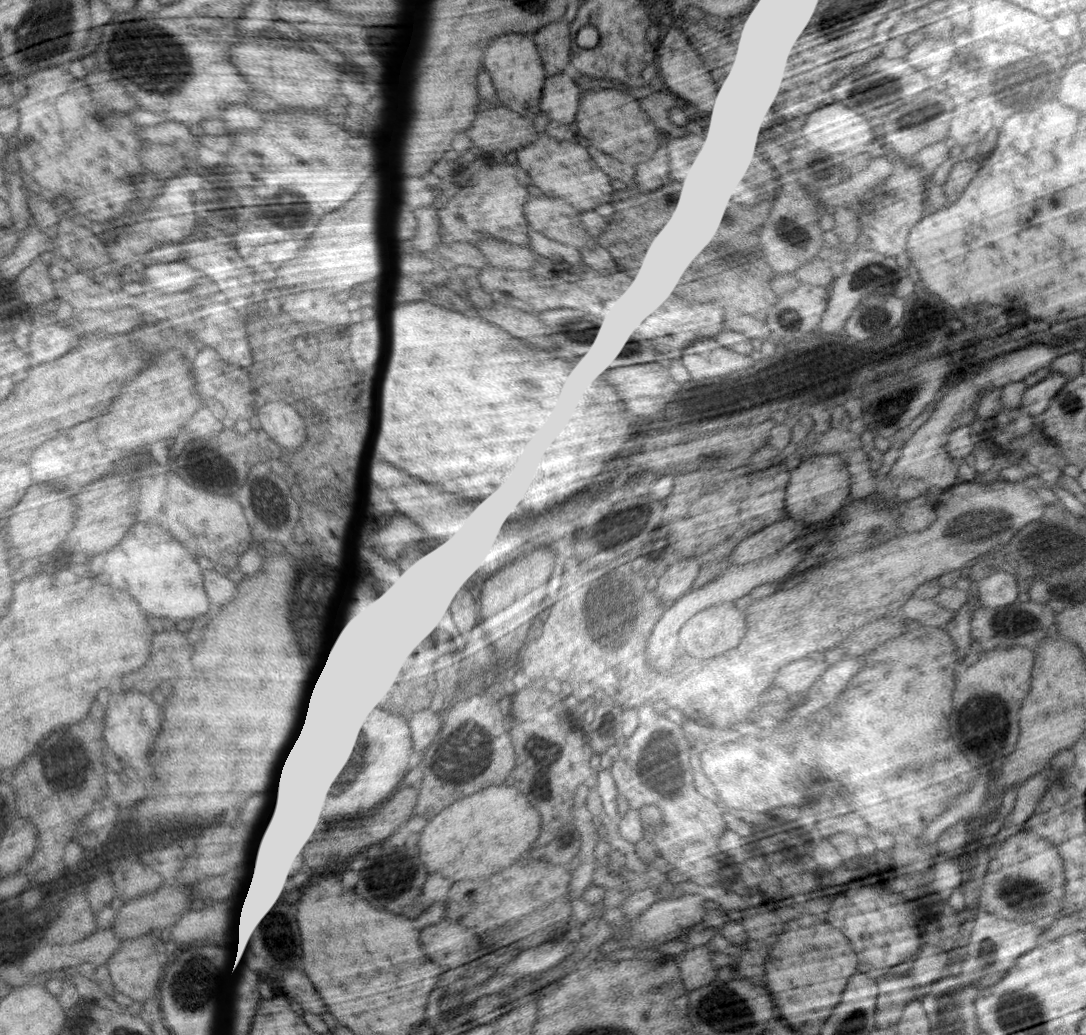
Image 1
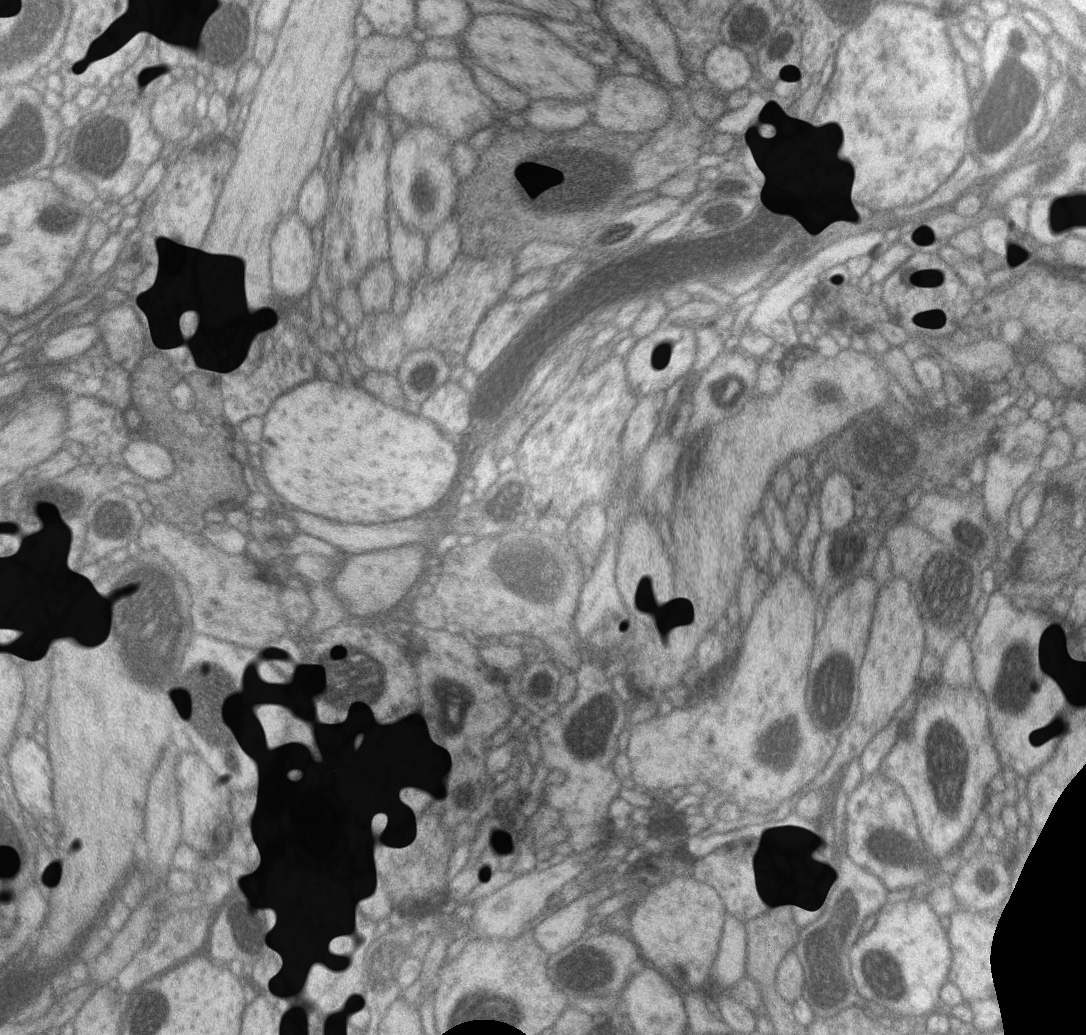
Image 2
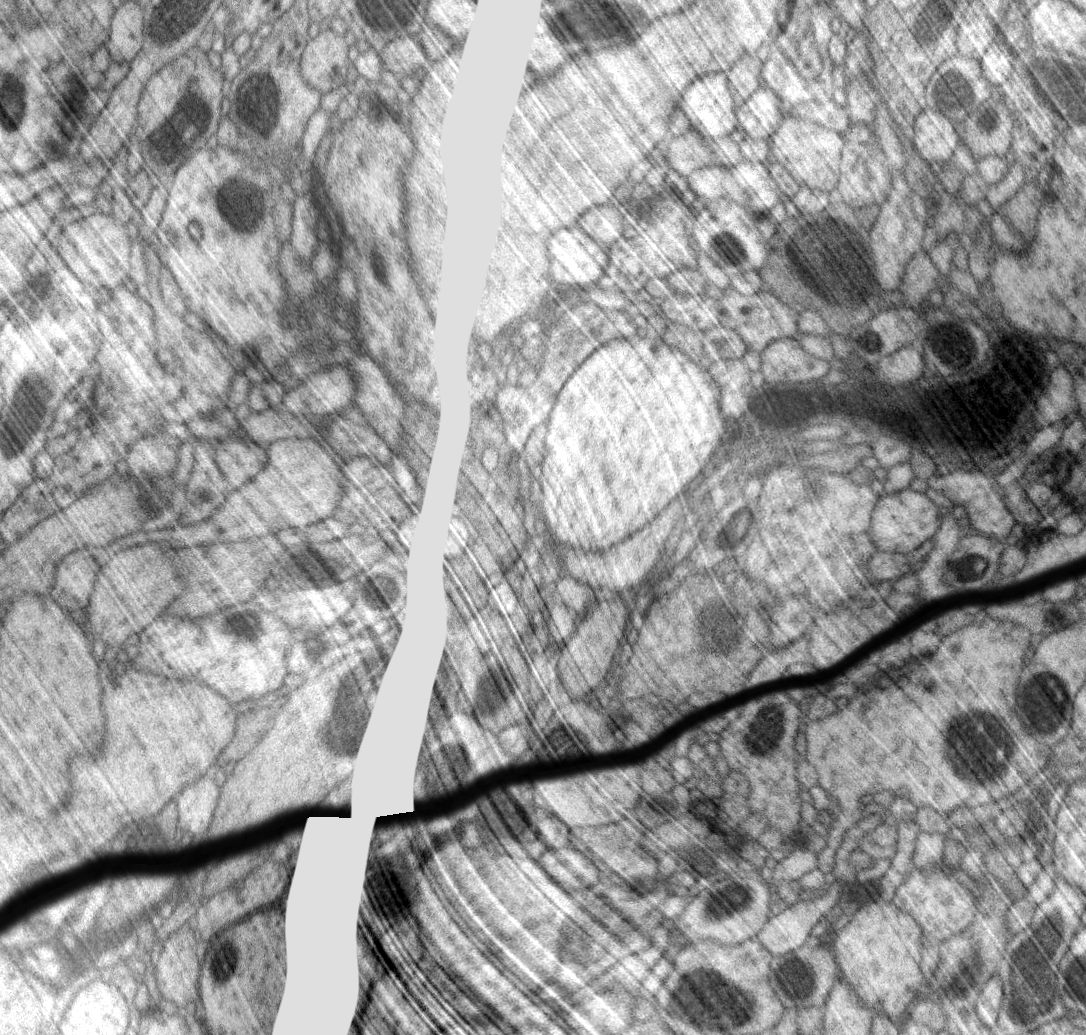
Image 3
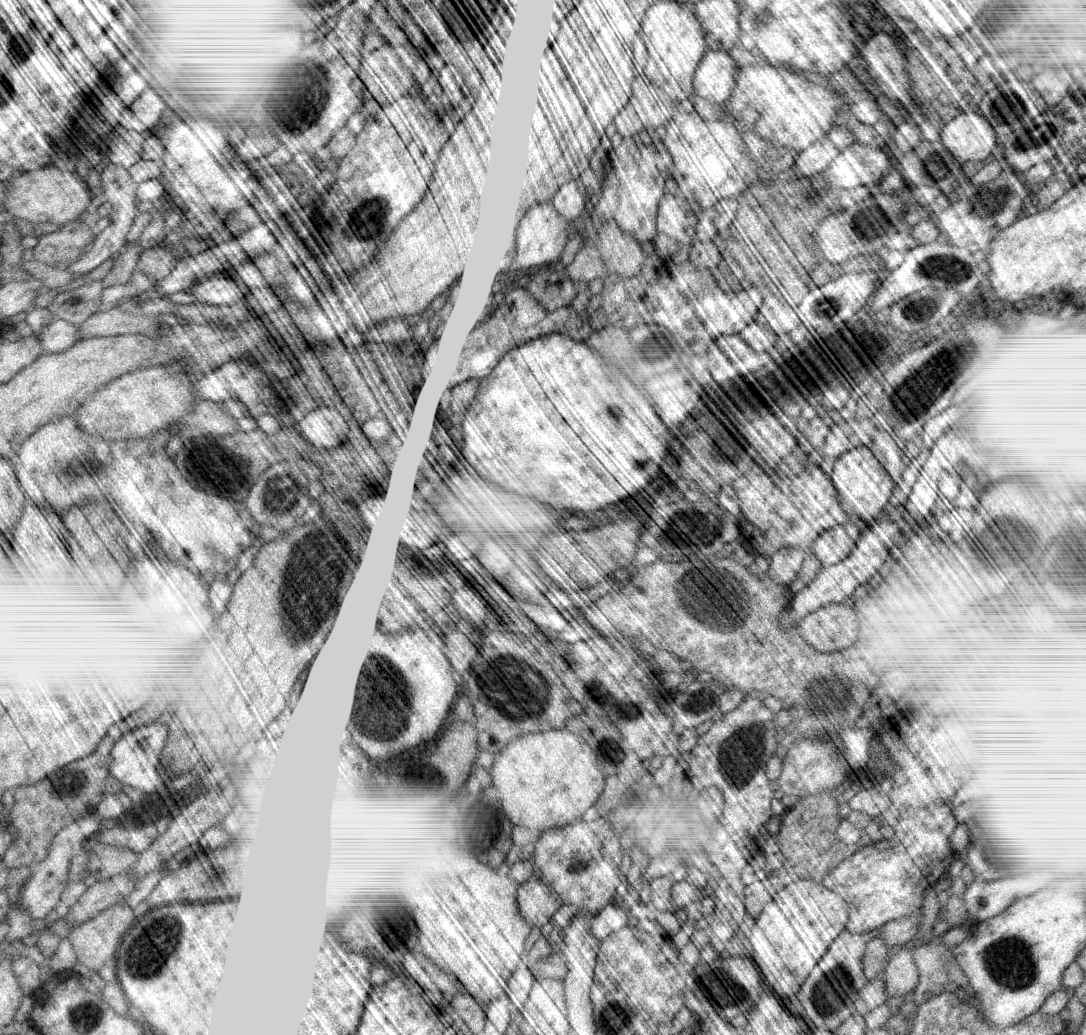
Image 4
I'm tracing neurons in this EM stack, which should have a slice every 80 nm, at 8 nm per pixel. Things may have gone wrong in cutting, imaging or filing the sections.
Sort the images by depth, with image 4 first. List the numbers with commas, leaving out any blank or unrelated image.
4, 1, 2, 3

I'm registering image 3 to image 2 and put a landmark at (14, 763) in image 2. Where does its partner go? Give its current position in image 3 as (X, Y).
(187, 796)

